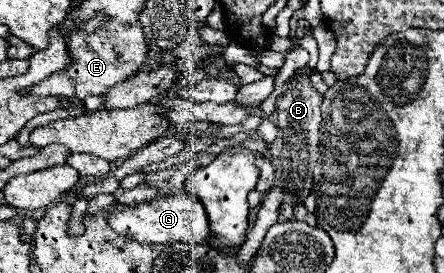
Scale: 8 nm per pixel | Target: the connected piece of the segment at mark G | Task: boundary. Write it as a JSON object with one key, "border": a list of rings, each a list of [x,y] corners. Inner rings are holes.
{"border":[[[181,193],[179,197],[155,197],[151,201],[143,201],[137,205],[123,205],[119,209],[113,209],[107,213],[107,223],[111,229],[119,235],[131,237],[139,243],[205,243],[209,241],[209,225],[207,225],[207,213],[195,197]]]}

